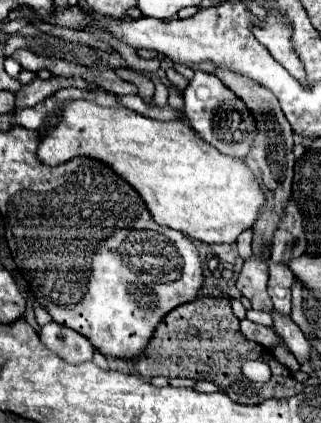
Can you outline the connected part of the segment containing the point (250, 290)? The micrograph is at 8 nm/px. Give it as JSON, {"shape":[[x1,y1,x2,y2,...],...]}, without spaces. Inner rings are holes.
{"shape":[[252,255,244,261,244,267,236,279,236,287,242,291,244,297,252,299,252,309,272,309,272,299,268,295,268,263,262,255]]}

